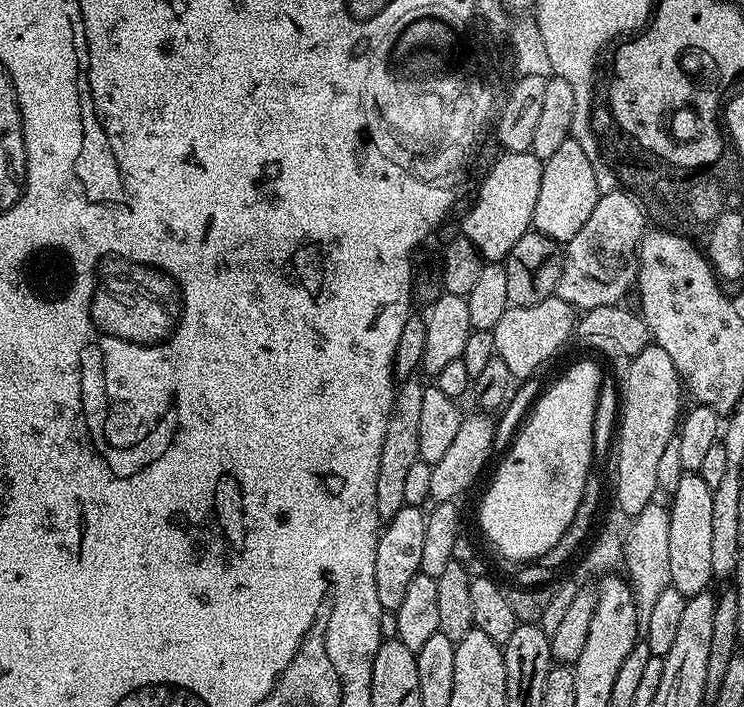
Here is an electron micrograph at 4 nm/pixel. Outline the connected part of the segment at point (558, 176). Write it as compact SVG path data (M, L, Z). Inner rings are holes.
M569 138L558 146L557 152L550 154L550 158L543 161L542 186L538 186L538 203L534 205L532 228L546 238L567 242L582 230L586 218L598 206L601 198L598 178L594 178L594 166L590 158L582 151L578 142Z

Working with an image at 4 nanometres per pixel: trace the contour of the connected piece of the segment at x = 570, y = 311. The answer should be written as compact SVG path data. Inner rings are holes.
M551 296L534 306L522 306L513 308L509 306L506 314L498 318L495 328L492 329L492 337L496 343L496 356L506 367L510 374L516 376L517 381L524 382L527 376L532 376L574 332L574 309L565 302L561 296Z

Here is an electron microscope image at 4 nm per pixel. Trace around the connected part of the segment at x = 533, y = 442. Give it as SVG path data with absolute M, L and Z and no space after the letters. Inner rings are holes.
M580 360L577 364L572 364L540 397L536 400L536 405L532 408L532 413L528 416L528 421L520 428L520 433L516 436L516 441L512 444L512 449L504 456L504 461L496 468L496 473L492 476L492 485L484 492L484 501L480 504L480 528L484 531L484 536L505 556L508 560L532 560L539 561L540 556L546 554L554 546L562 534L566 533L574 518L575 511L582 502L582 494L586 490L586 478L593 471L592 468L592 439L596 436L596 403L600 400L600 368L592 360Z

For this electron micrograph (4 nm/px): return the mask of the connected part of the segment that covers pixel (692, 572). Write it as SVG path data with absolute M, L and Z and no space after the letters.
M684 474L678 486L670 493L669 556L671 587L677 588L685 598L709 591L708 583L714 580L710 558L710 527L712 515L712 489L702 482L698 474Z

